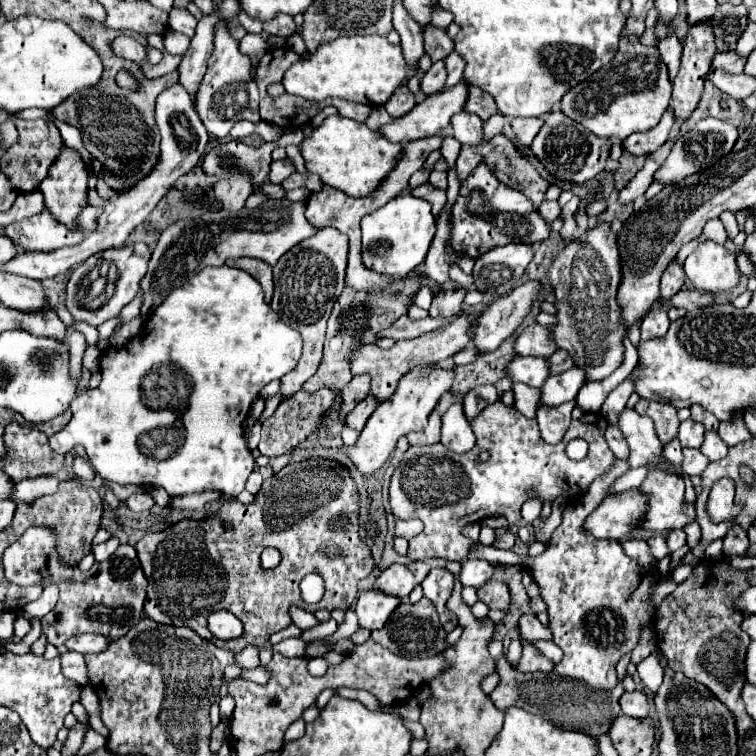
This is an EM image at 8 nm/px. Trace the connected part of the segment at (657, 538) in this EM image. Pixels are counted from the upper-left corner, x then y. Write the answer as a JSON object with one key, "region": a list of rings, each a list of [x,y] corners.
{"region":[[[661,534],[651,536],[651,538],[647,540],[647,544],[649,544],[649,548],[651,548],[651,554],[653,554],[657,560],[663,560],[663,558],[667,558],[667,556],[671,554],[669,548],[667,548],[667,544],[665,544],[665,536],[661,536]]]}

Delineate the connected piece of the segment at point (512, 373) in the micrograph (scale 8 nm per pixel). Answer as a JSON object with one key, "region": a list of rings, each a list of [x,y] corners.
{"region":[[[517,356],[509,366],[509,378],[513,382],[523,382],[535,388],[541,388],[541,384],[545,384],[545,380],[551,376],[551,366],[547,362],[547,358],[521,358]]]}

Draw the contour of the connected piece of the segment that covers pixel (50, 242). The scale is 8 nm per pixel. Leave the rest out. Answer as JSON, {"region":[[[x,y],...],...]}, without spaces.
{"region":[[[43,208],[35,216],[5,226],[5,234],[11,240],[23,240],[25,250],[41,250],[41,252],[73,246],[83,240],[83,232],[69,230],[67,226],[55,222],[47,208]]]}

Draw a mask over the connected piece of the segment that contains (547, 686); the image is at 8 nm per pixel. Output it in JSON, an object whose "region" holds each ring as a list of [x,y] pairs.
{"region":[[[505,654],[497,660],[495,670],[501,680],[499,680],[499,686],[489,694],[489,698],[493,700],[495,708],[499,708],[501,712],[505,712],[505,708],[517,706],[527,712],[545,716],[545,720],[557,724],[559,728],[589,732],[589,736],[593,738],[597,738],[599,734],[607,734],[609,724],[615,720],[615,716],[621,714],[621,708],[619,708],[619,696],[623,694],[621,682],[617,688],[605,692],[605,690],[595,690],[581,680],[557,676],[557,672],[523,674],[523,672],[517,672],[513,666],[509,666],[509,662],[505,660]]]}

